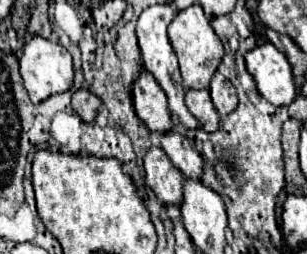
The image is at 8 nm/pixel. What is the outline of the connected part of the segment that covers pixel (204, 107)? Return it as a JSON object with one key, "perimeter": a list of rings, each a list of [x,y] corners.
{"perimeter":[[[187,90],[185,102],[205,132],[215,132],[219,128],[219,114],[209,98],[209,90]]]}

